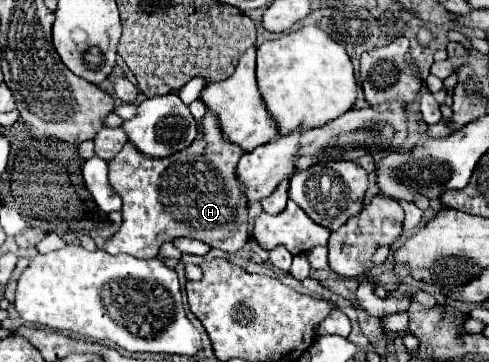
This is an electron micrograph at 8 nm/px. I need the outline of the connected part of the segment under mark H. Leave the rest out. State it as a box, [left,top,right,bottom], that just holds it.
[103,111,249,259]

